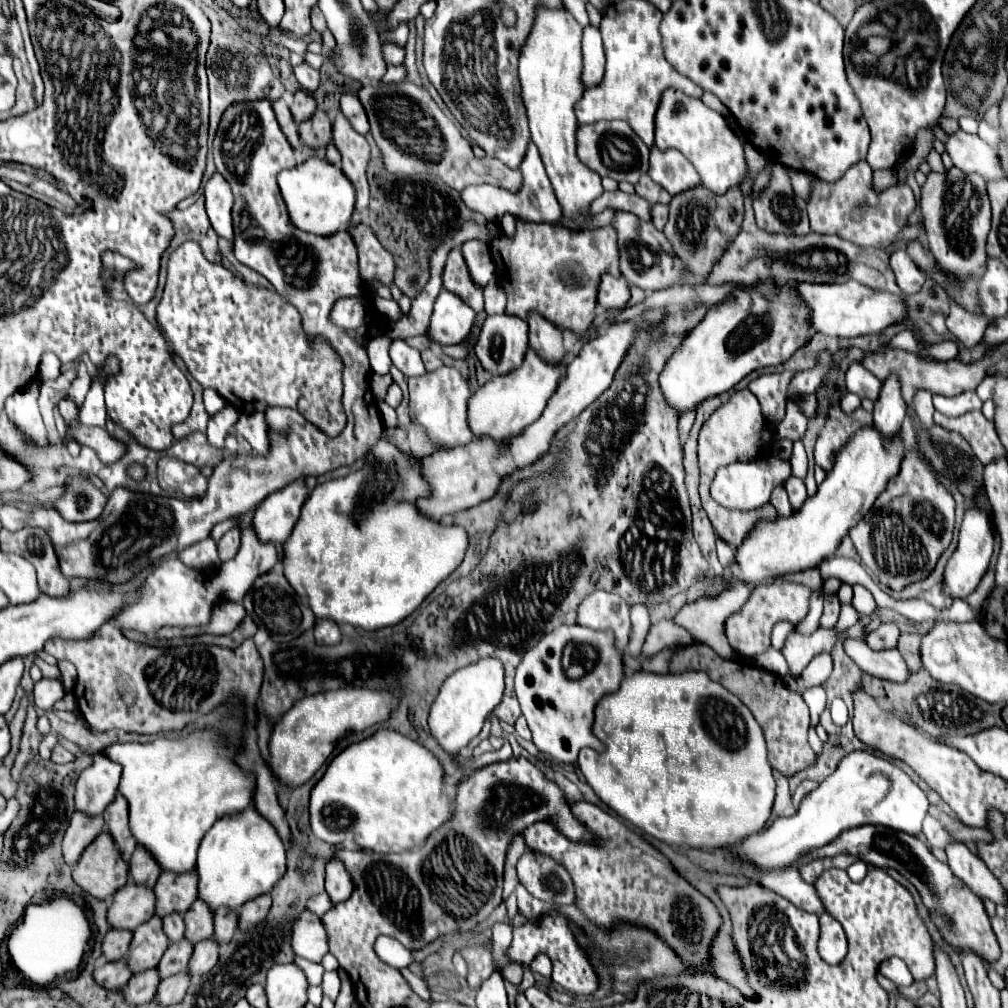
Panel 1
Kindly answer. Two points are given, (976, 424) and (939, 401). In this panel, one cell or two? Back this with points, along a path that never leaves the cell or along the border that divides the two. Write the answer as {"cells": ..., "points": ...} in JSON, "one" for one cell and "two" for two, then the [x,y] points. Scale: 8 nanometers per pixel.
{"cells":"two","points":[[935,411],[938,411],[939,413],[942,413],[945,417],[950,418],[959,418],[960,416],[967,414],[968,412],[981,411]]}

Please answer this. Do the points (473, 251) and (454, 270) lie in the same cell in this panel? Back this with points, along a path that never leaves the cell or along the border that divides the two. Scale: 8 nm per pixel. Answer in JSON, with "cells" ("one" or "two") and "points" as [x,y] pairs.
{"cells":"two","points":[[460,248],[472,282],[483,289]]}

